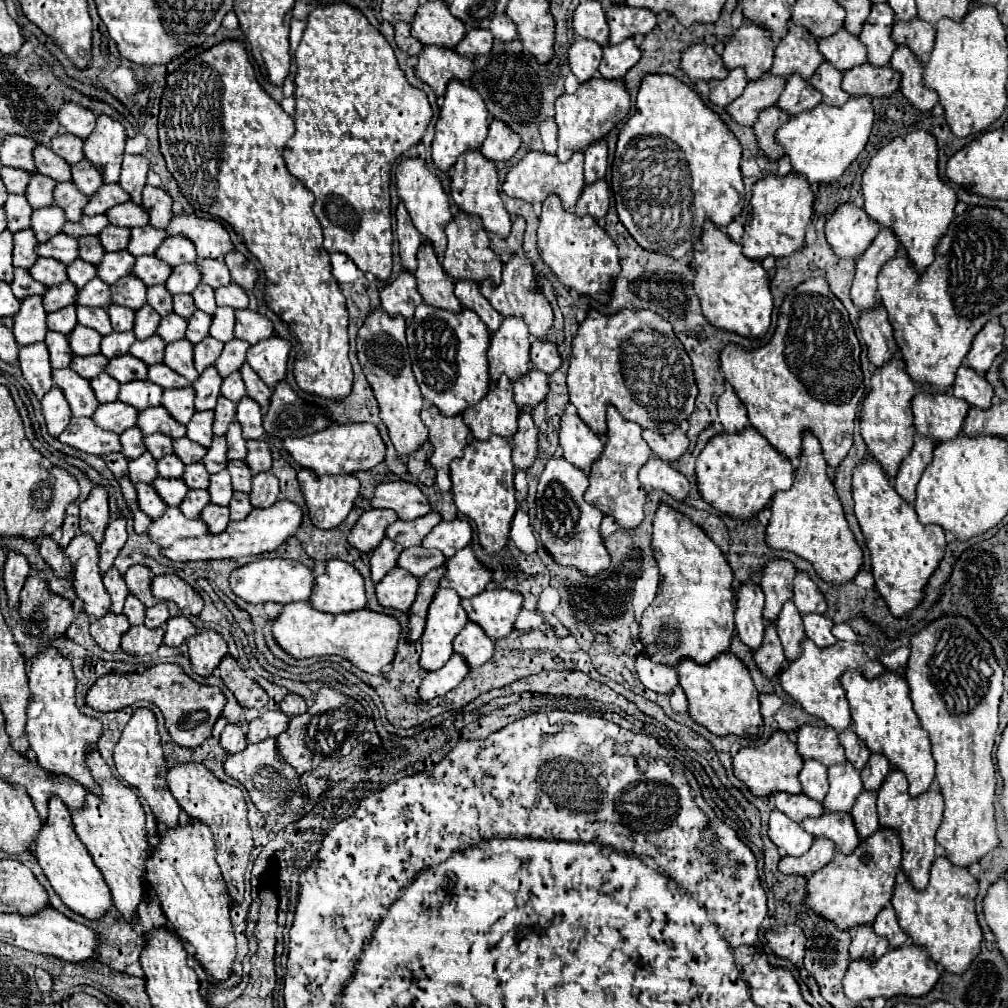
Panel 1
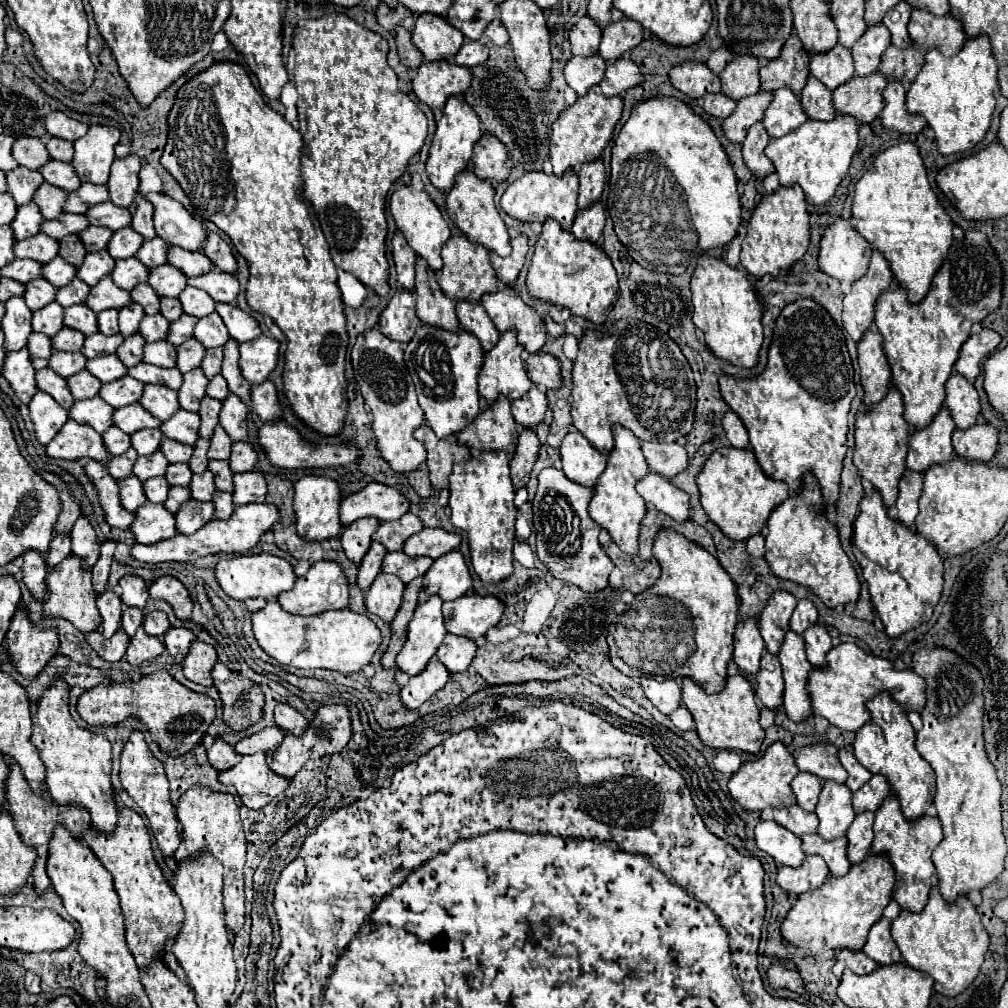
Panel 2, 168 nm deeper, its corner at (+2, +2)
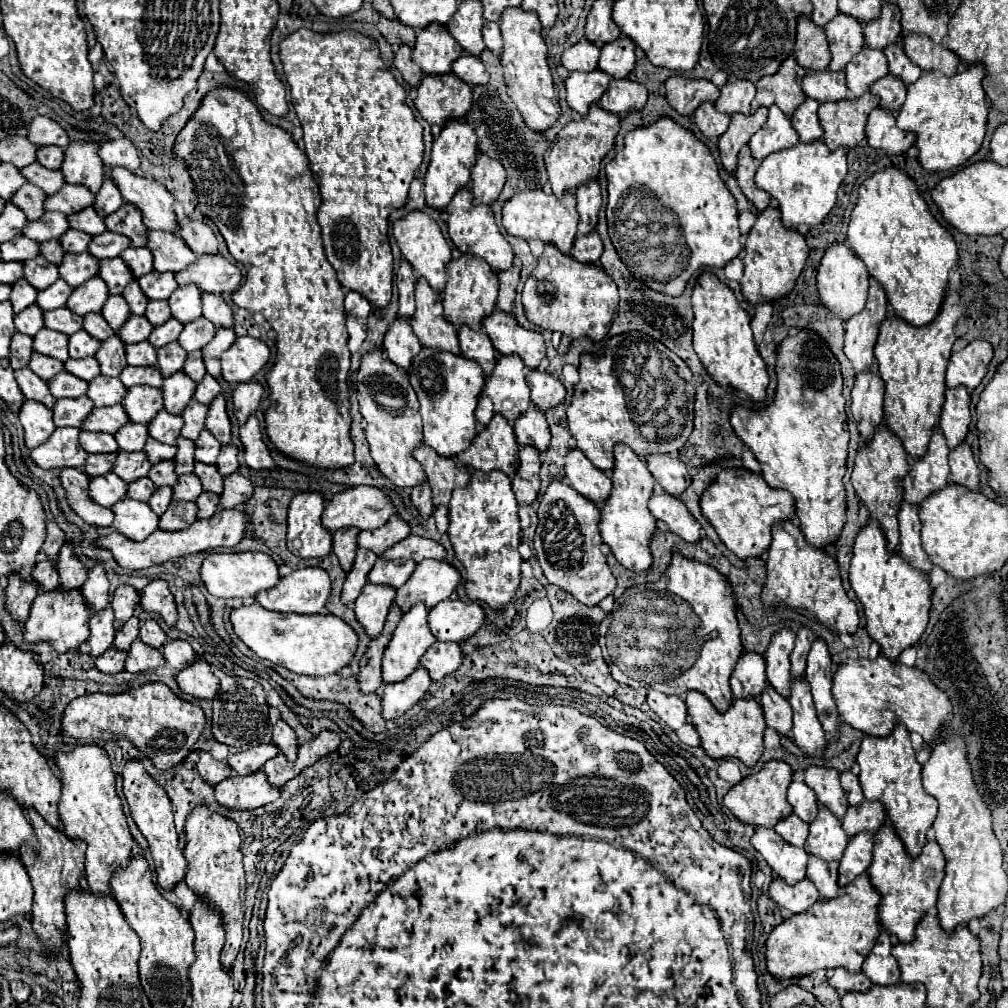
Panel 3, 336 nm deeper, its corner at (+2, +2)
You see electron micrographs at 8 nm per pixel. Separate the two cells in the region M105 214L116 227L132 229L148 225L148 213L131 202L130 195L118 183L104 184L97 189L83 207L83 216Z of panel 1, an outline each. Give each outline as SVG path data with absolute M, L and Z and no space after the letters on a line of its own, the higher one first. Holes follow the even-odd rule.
M118 183L104 184L97 189L93 195L90 195L89 200L83 207L83 216L92 216L105 214L106 211L119 205L130 201L130 195L123 191Z
M131 200L114 205L114 207L106 211L105 216L107 216L109 224L130 230L135 227L148 225L147 211L144 211L140 205L135 205Z

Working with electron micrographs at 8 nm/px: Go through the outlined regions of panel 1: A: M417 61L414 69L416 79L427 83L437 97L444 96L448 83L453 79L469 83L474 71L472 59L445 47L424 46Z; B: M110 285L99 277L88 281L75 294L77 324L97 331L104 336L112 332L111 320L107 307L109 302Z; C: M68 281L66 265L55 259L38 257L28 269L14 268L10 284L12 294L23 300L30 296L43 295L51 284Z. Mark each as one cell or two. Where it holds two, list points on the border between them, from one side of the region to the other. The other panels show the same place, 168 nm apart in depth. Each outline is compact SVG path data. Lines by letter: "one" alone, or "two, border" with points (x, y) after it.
A: one
B: two, border (76, 306), (102, 306), (106, 308)
C: two, border (28, 269), (27, 272), (36, 281), (46, 286)

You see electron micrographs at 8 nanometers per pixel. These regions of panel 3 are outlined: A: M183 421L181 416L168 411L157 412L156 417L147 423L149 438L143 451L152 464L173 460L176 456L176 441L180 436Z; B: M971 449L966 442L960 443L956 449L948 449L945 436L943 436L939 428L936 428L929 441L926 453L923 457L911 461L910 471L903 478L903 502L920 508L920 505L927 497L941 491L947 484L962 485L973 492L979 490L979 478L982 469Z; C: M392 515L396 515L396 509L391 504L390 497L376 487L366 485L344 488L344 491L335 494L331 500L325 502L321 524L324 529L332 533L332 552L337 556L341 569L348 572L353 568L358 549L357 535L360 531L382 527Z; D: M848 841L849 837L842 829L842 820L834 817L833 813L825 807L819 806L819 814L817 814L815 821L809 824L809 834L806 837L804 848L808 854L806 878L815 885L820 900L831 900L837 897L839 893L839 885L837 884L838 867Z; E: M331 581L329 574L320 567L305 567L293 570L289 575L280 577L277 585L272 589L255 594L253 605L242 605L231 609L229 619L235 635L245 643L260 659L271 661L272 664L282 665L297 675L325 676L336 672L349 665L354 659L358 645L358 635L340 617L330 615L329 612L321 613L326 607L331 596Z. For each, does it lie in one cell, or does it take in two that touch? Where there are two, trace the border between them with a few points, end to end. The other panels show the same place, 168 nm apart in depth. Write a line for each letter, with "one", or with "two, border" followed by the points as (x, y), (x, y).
A: two, border (149, 438), (156, 438), (164, 444), (175, 446)
B: two, border (950, 450), (947, 455), (949, 483)
C: two, border (360, 530), (355, 526), (343, 526), (337, 528), (332, 534)
D: two, border (808, 856), (814, 855), (823, 860), (836, 860), (838, 862)
E: two, border (257, 603), (269, 610), (293, 613), (320, 613)

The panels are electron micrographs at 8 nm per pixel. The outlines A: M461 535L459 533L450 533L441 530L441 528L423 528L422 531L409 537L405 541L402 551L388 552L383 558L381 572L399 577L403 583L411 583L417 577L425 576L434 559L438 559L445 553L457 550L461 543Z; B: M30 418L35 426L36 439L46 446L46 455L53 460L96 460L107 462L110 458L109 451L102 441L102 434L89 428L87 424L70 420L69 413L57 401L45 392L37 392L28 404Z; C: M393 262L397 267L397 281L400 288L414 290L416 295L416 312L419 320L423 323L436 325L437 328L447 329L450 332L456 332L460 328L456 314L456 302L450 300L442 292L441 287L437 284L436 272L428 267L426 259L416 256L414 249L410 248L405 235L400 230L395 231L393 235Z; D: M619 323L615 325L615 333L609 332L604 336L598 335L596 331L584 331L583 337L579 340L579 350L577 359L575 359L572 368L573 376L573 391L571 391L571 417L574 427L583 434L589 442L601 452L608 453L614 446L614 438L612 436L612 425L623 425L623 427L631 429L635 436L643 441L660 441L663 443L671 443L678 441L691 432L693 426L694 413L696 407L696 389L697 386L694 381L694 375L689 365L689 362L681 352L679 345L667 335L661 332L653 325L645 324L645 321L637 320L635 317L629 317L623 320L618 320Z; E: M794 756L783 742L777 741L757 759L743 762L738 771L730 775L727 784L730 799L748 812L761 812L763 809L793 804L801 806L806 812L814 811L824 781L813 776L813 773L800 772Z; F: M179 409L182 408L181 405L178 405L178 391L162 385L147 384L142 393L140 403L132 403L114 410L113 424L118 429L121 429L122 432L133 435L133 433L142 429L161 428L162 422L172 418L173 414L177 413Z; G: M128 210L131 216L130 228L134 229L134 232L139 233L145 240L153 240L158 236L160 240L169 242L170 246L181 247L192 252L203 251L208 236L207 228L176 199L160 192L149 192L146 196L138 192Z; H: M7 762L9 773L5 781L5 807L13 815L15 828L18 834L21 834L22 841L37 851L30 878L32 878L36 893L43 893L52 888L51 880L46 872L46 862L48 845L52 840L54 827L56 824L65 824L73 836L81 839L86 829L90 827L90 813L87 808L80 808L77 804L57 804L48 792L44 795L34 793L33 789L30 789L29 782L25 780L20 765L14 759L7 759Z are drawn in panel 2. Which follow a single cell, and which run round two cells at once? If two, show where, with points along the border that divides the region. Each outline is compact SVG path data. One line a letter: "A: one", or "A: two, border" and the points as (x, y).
A: two, border (402, 551), (410, 555), (428, 555), (433, 559)
B: two, border (69, 420), (50, 439), (46, 446)
C: two, border (416, 256), (413, 267), (415, 274), (414, 289)
D: one
E: two, border (800, 772), (790, 783), (796, 803)
F: two, border (139, 404), (150, 412), (161, 422)
G: two, border (146, 196), (153, 207), (152, 220), (156, 235)
H: one

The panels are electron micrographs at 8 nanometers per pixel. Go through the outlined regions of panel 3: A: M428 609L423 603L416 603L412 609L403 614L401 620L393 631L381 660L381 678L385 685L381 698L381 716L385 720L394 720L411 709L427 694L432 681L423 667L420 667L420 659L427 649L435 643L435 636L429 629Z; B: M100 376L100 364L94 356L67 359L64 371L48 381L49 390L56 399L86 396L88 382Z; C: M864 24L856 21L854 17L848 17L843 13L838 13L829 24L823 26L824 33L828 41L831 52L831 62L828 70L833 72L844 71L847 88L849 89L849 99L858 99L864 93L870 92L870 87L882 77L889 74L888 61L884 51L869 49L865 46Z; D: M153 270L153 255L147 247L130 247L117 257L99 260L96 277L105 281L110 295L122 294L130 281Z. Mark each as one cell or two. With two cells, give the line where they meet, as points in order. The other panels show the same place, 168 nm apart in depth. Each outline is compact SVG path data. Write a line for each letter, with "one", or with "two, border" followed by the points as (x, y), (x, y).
A: two, border (419, 667), (417, 666), (405, 678), (388, 684)
B: two, border (64, 371), (66, 370), (87, 382)
C: two, border (865, 46), (845, 66), (844, 71)
D: two, border (117, 256), (128, 266), (134, 279)

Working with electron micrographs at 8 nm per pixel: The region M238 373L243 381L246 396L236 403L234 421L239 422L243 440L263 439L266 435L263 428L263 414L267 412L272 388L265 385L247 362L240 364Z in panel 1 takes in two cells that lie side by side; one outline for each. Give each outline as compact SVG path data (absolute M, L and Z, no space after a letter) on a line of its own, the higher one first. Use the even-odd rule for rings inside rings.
M247 362L240 364L238 373L240 373L240 378L243 381L246 396L250 399L254 399L256 403L259 403L262 414L267 412L272 388L265 385L264 381L259 375L255 374L255 371L253 371Z
M243 396L236 403L234 415L234 421L239 422L242 430L243 440L260 440L265 437L261 407L254 399Z

